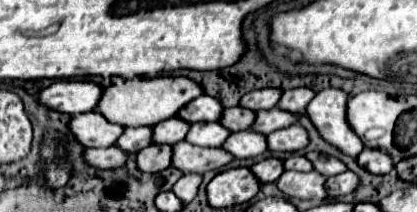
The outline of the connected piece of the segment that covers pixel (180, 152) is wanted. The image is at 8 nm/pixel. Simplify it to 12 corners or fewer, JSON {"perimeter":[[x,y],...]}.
{"perimeter":[[173,146],[171,166],[203,174],[229,164],[223,148]]}

